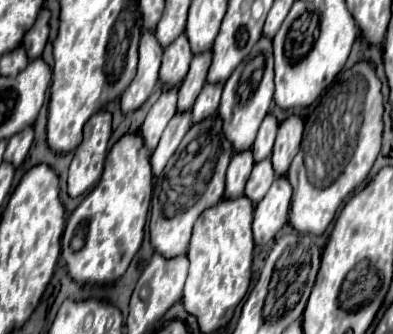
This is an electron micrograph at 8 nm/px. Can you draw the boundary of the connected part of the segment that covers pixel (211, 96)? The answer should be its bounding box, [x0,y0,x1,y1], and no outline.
[192,83,222,123]

